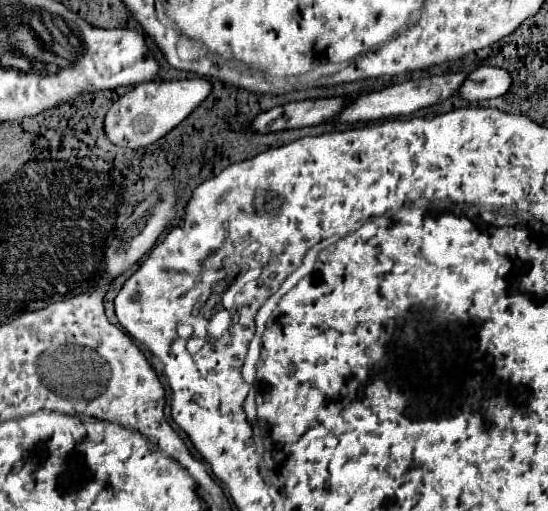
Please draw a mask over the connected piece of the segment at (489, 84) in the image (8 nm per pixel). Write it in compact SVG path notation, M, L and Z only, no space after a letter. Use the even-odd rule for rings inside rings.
M479 67L465 79L461 87L461 97L467 101L483 101L493 99L511 87L511 75L501 67Z

